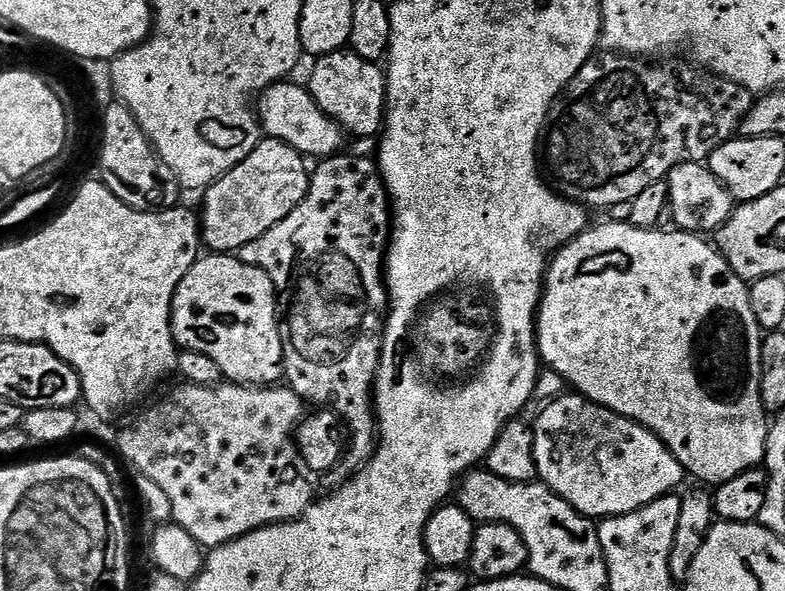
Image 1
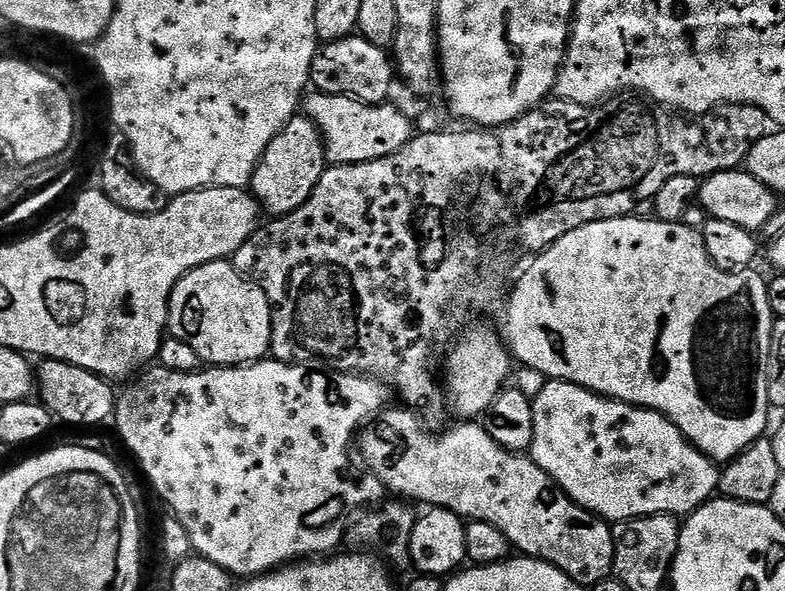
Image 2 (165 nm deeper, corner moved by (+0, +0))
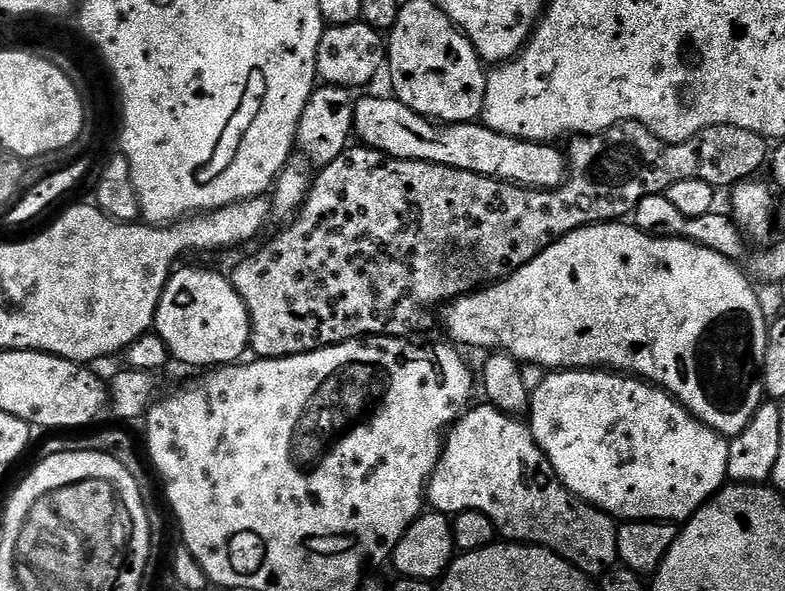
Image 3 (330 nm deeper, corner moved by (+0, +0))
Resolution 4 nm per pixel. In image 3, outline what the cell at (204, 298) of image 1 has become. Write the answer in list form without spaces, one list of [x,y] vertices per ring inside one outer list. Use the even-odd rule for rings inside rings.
[[[184,268],[181,272],[180,269],[173,271],[164,285],[164,292],[156,307],[154,331],[168,347],[168,355],[173,361],[181,360],[184,364],[204,368],[200,370],[208,370],[213,366],[237,363],[243,357],[240,355],[249,351],[252,319],[248,317],[246,306],[227,275],[219,276],[218,273],[207,272],[204,268]]]

